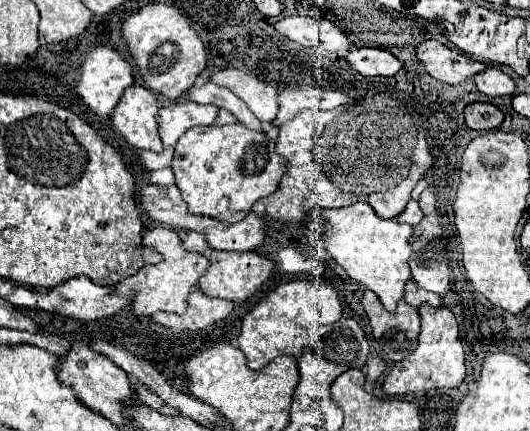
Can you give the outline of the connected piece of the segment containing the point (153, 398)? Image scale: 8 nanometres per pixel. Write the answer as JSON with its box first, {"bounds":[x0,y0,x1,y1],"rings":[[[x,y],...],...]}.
{"bounds":[134,381,179,415],"rings":[[[137,381],[137,383],[135,384],[134,389],[139,399],[145,405],[159,411],[159,413],[163,413],[163,415],[179,415],[179,411],[177,411],[177,409],[173,409],[173,407],[169,407],[167,403],[163,403],[163,400],[159,396],[156,396],[154,392],[147,389],[139,381]]]}

